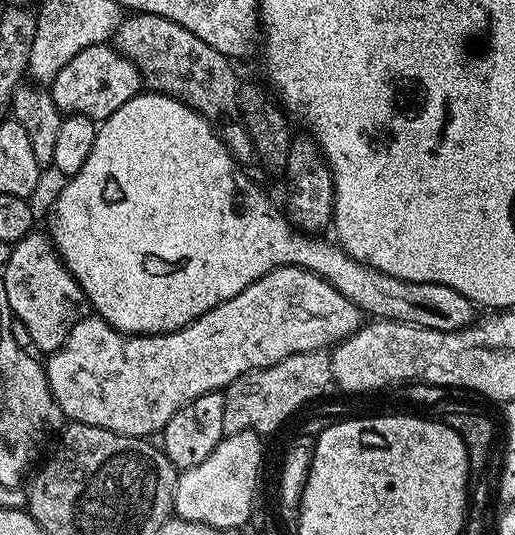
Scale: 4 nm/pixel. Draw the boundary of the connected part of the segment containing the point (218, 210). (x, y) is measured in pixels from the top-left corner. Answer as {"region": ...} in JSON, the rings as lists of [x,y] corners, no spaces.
{"region":[[[143,90],[137,96],[133,96],[116,114],[112,114],[107,120],[98,124],[96,142],[92,146],[92,154],[88,154],[88,162],[76,175],[69,177],[68,182],[58,192],[58,197],[54,200],[54,217],[50,220],[48,235],[54,242],[54,249],[61,256],[69,270],[80,282],[80,286],[86,295],[87,305],[101,318],[107,320],[112,327],[120,333],[131,336],[162,336],[165,332],[175,332],[181,328],[188,327],[196,318],[200,318],[208,310],[220,306],[220,302],[228,302],[228,298],[236,298],[240,290],[252,286],[264,274],[268,274],[277,268],[307,268],[312,274],[324,278],[348,302],[352,302],[360,311],[370,318],[380,320],[395,320],[401,324],[411,324],[417,328],[427,328],[428,330],[440,330],[441,332],[455,332],[461,328],[468,327],[475,323],[476,306],[464,294],[452,290],[443,284],[436,282],[408,282],[395,276],[384,274],[367,264],[361,264],[356,258],[352,258],[336,242],[330,244],[326,238],[319,238],[314,234],[307,234],[298,231],[289,220],[281,207],[278,208],[246,177],[247,169],[235,160],[233,154],[224,146],[224,142],[214,132],[212,125],[196,110],[192,110],[186,104],[182,104],[171,96],[161,96],[158,92]]]}

